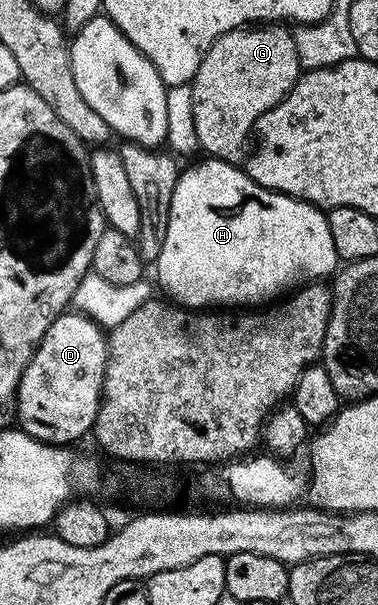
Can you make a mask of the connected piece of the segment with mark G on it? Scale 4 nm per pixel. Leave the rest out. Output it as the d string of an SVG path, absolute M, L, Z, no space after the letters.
M256 23L224 33L206 51L190 82L194 95L194 131L198 131L201 150L212 159L239 162L245 156L244 144L248 137L250 141L256 120L295 87L301 72L291 28L280 23Z

